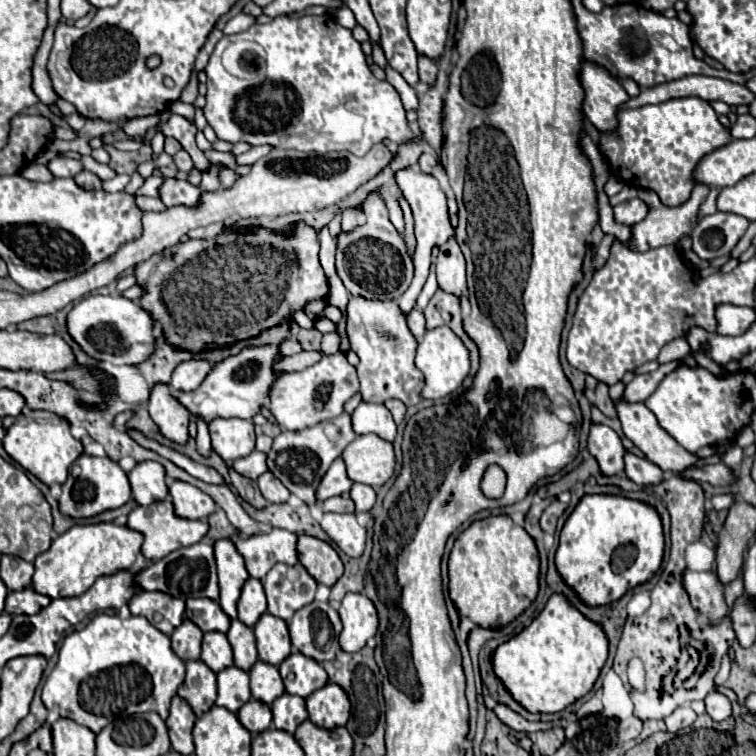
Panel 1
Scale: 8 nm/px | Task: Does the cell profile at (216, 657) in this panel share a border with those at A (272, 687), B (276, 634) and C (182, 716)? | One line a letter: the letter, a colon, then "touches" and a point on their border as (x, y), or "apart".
A: apart
B: apart
C: apart

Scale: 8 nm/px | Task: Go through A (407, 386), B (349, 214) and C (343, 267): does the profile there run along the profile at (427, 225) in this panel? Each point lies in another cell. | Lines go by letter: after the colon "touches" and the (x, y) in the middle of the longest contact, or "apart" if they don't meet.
A: touches (401, 309)
B: apart
C: touches (411, 279)

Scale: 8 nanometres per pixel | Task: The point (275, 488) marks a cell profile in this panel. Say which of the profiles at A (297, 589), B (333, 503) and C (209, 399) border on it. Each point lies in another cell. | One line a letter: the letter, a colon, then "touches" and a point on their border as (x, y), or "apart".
A: apart
B: apart
C: apart

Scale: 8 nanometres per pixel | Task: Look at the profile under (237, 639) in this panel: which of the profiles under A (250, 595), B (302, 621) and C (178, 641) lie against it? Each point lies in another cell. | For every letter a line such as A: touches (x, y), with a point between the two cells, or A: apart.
A: touches (244, 623)
B: apart
C: apart

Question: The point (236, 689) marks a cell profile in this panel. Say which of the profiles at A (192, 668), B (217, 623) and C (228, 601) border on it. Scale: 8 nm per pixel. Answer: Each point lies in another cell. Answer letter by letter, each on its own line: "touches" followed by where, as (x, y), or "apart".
A: touches (216, 689)
B: apart
C: apart

